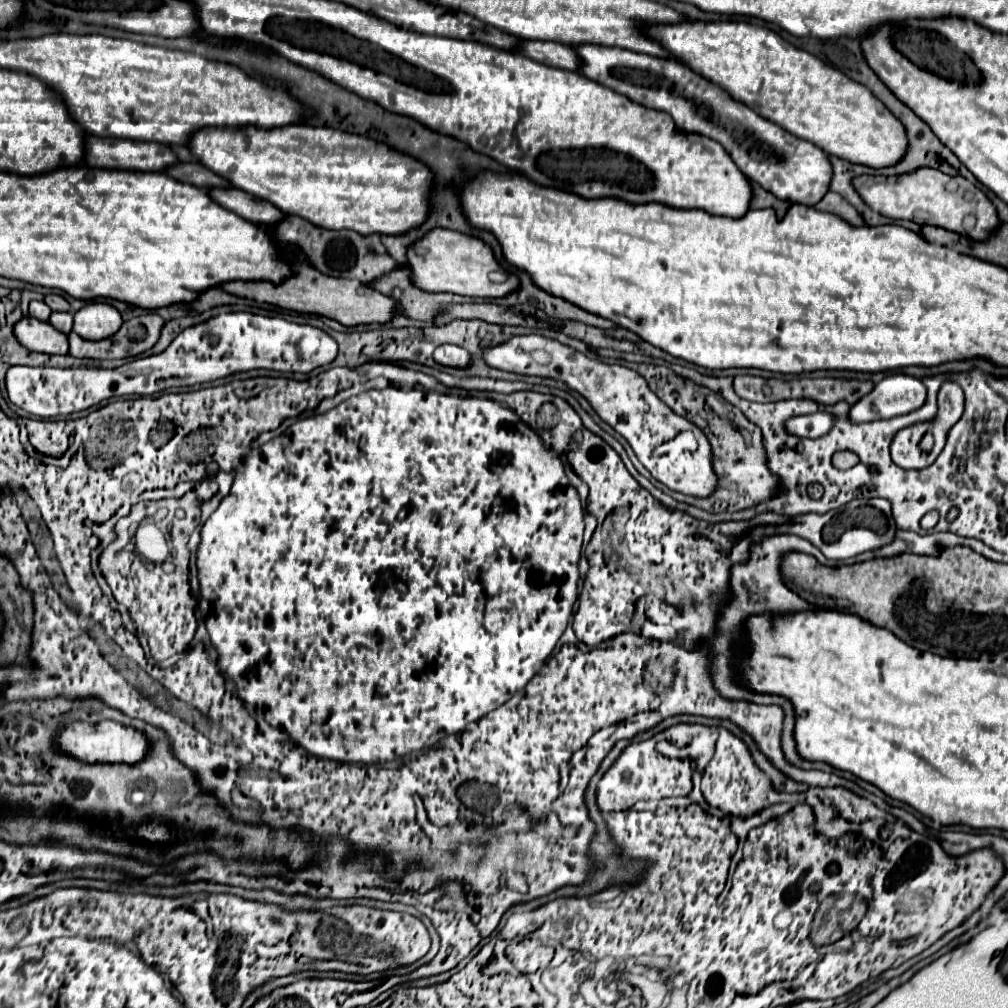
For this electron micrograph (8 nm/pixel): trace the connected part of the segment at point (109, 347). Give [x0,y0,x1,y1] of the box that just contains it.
[68,313,164,359]

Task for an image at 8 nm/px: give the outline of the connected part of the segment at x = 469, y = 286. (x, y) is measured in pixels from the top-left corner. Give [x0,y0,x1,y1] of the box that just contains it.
[406,229,518,297]

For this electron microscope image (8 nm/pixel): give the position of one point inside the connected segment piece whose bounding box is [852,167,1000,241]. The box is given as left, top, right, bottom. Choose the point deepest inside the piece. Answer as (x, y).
(928, 197)

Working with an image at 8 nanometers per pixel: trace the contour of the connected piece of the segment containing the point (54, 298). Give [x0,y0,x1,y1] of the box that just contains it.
[44,293,70,311]

